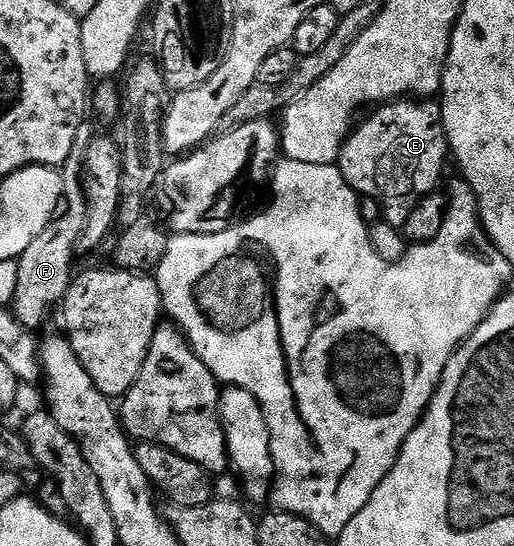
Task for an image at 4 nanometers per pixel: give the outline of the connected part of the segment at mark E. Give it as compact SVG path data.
M403 97L375 106L370 113L351 130L336 166L353 191L359 196L375 198L382 206L384 219L402 229L419 199L439 190L446 159L448 163L442 108L434 101L411 101Z

